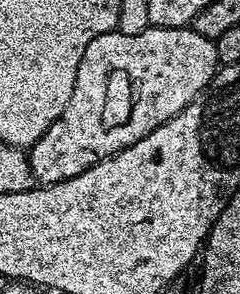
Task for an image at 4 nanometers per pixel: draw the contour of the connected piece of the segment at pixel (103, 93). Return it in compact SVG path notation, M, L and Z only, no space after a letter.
M148 27L143 33L123 33L108 31L83 52L83 61L79 61L79 73L75 77L75 89L67 109L39 137L39 141L28 148L29 168L33 171L38 184L61 183L64 179L75 177L110 155L118 155L123 149L135 145L147 133L159 129L171 117L180 113L186 105L196 99L219 70L217 44L212 39L195 33L188 27Z

